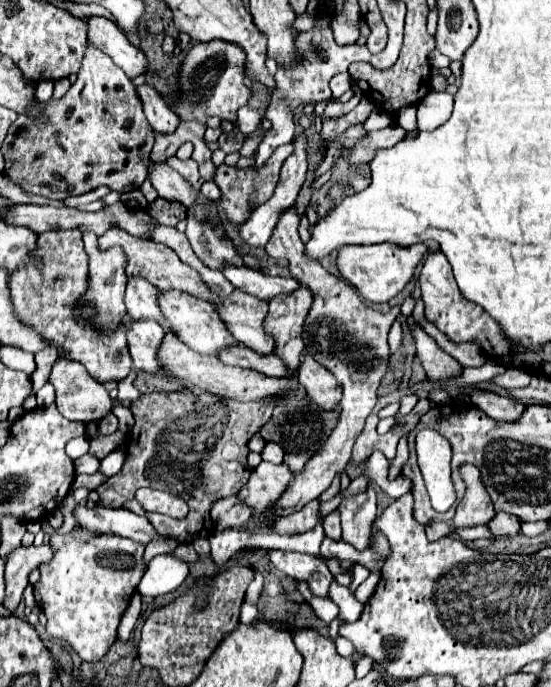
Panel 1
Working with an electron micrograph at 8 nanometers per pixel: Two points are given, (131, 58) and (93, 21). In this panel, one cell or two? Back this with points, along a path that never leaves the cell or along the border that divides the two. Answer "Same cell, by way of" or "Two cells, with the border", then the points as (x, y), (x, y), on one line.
Same cell, by way of (119, 53)

